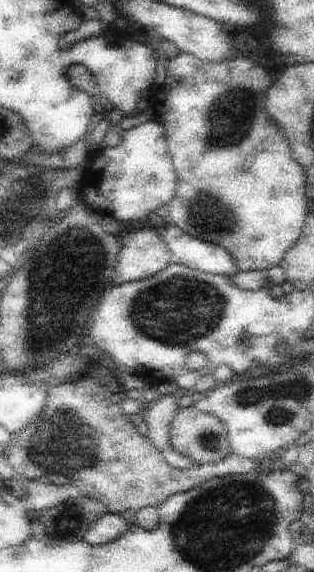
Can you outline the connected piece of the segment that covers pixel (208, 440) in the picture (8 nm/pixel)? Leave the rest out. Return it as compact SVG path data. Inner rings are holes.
M196 405L181 408L173 418L170 444L199 465L217 463L231 454L223 422Z

